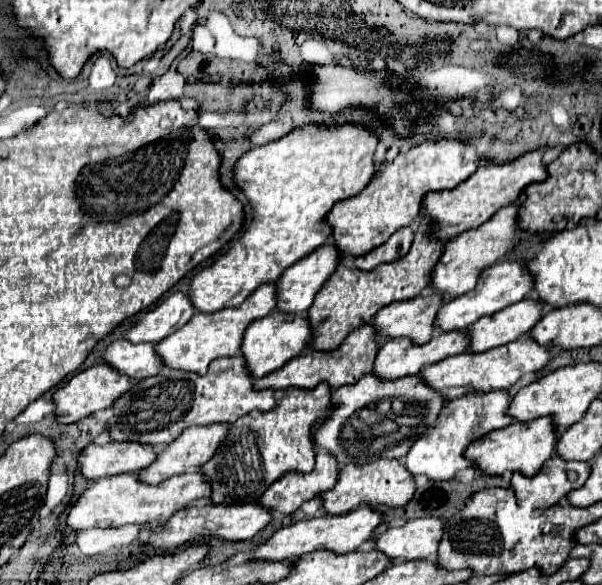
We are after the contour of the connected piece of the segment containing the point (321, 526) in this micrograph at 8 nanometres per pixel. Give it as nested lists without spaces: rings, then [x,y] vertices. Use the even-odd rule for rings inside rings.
[[[361,507],[357,511],[339,515],[339,517],[319,517],[319,519],[307,519],[307,521],[297,521],[295,525],[283,527],[279,529],[267,543],[263,543],[261,547],[257,547],[255,551],[255,559],[269,559],[269,561],[291,561],[291,559],[299,559],[305,553],[311,551],[319,551],[319,549],[331,549],[335,553],[349,553],[349,551],[357,551],[363,543],[367,543],[373,533],[377,531],[379,525],[383,525],[385,521],[385,513],[377,511],[377,509],[369,509],[369,507]]]

